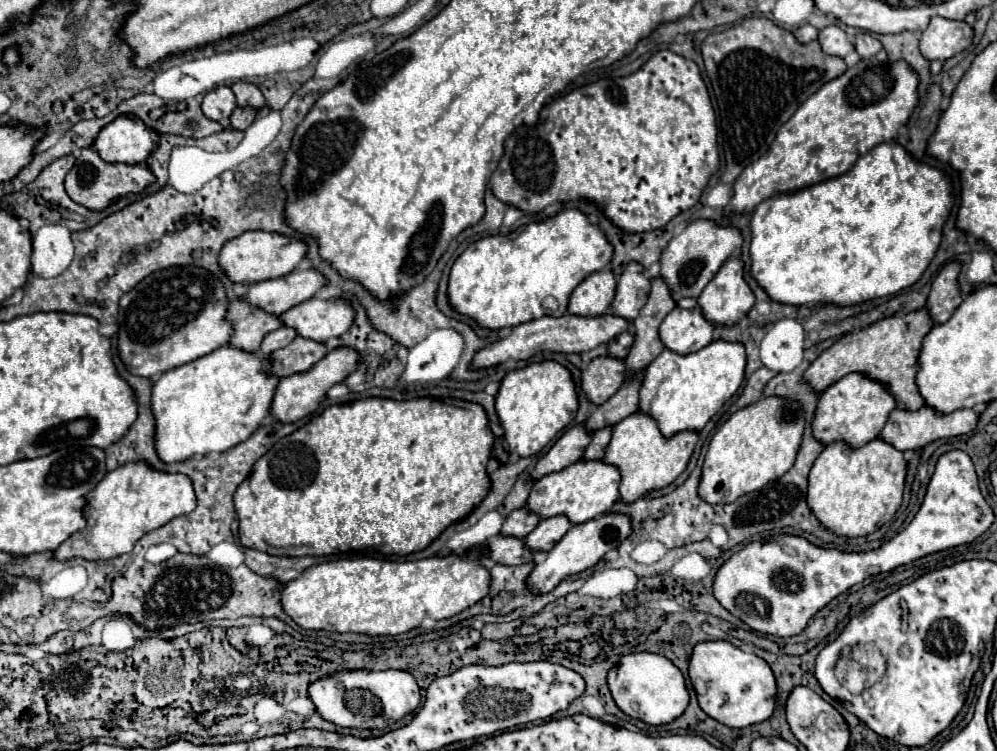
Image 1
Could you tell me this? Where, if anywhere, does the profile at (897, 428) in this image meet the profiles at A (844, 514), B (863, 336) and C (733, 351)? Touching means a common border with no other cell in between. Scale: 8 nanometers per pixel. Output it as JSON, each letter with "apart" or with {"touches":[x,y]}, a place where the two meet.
{"A":{"touches":[892,445]},"B":{"touches":[910,410]},"C":"apart"}

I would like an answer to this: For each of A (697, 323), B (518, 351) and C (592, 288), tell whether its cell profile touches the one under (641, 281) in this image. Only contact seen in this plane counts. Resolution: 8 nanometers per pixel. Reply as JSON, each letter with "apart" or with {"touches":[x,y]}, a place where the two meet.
{"A":"apart","B":{"touches":[621,316]},"C":{"touches":[614,295]}}

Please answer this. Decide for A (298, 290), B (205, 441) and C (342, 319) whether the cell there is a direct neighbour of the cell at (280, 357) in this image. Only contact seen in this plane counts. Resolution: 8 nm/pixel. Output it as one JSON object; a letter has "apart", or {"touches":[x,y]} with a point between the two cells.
{"A":"apart","B":{"touches":[271,368]},"C":{"touches":[310,338]}}

